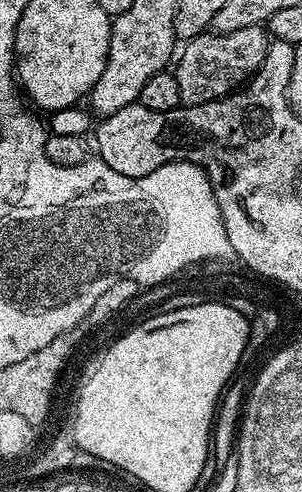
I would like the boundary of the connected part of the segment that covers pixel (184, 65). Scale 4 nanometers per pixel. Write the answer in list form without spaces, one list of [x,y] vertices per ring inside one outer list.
[[[261,25],[244,27],[231,33],[207,31],[185,42],[172,69],[176,83],[180,83],[182,105],[203,105],[233,93],[262,66],[270,42],[267,30]]]

